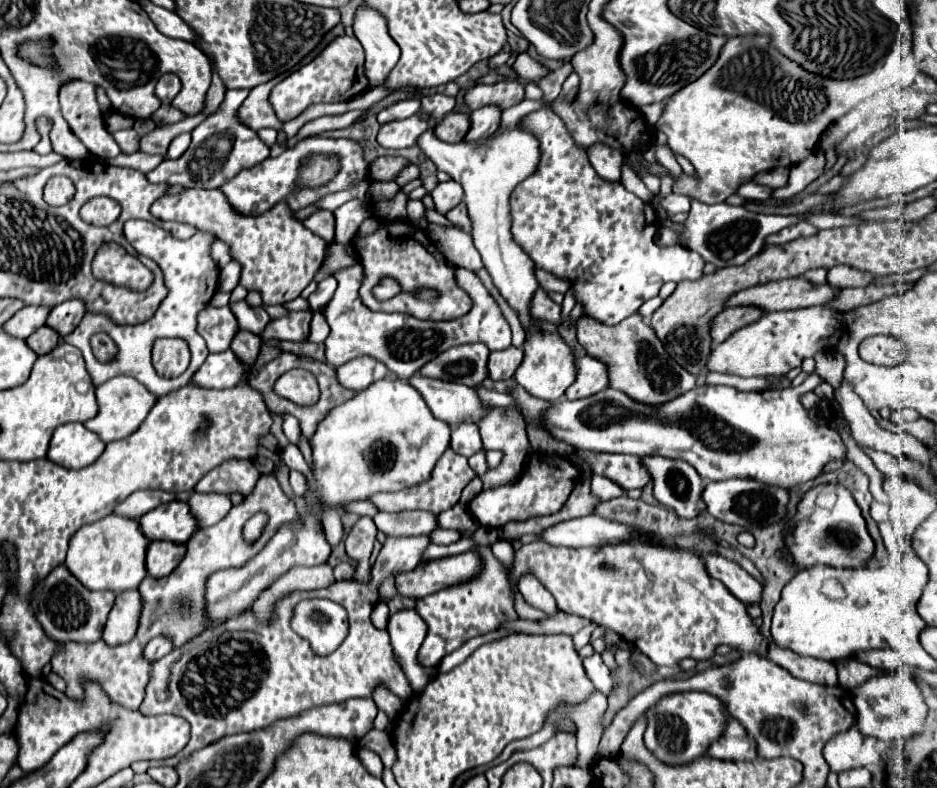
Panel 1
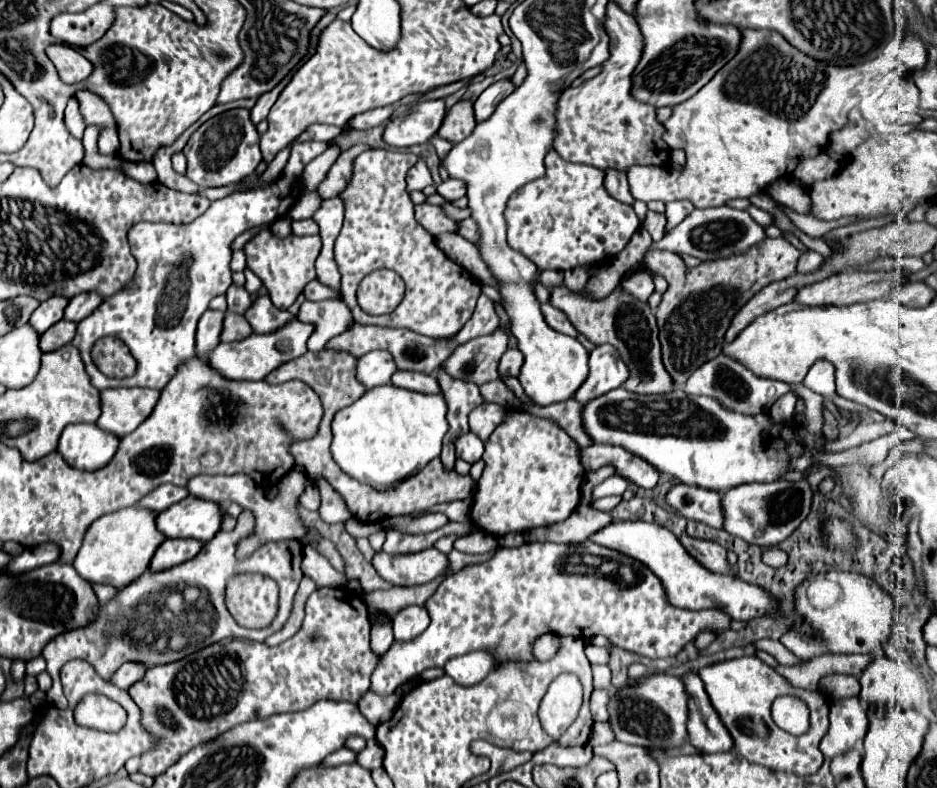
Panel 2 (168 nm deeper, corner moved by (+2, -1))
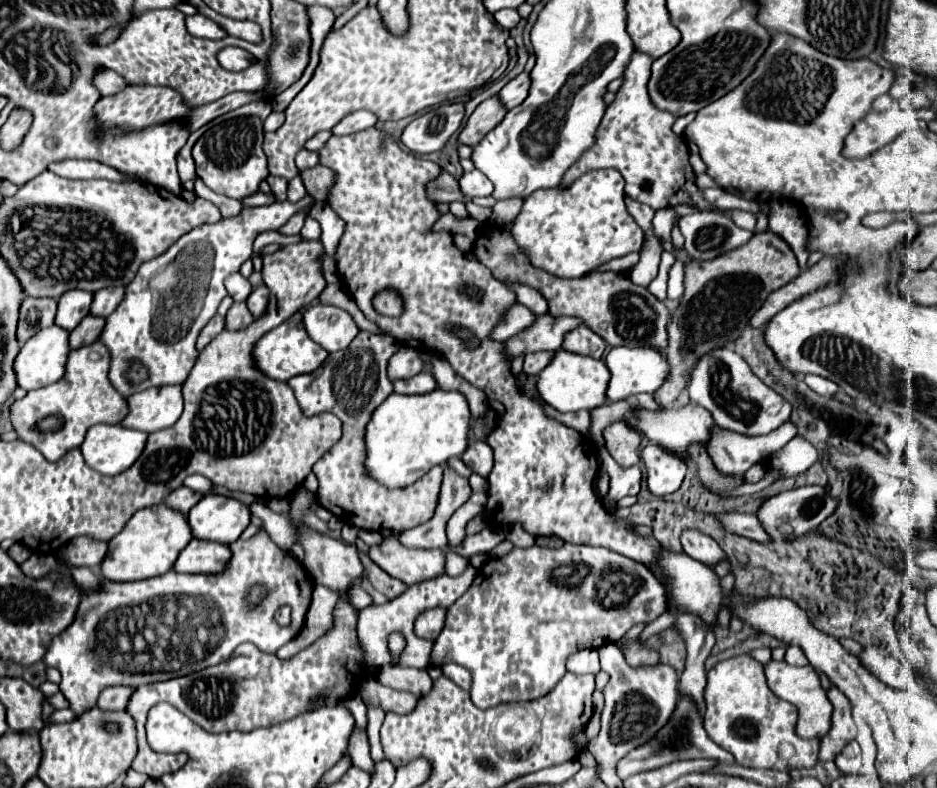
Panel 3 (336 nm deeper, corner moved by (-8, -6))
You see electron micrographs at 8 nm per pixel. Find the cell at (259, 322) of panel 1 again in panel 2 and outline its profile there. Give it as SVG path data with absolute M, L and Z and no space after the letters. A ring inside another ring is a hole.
M229 285L225 297L227 297L229 311L233 311L233 313L241 313L241 315L243 315L243 313L249 309L249 305L251 305L251 295L247 293L245 287Z

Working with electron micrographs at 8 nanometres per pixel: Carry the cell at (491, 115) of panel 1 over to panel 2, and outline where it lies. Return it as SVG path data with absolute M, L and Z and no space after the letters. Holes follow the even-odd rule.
M501 79L493 85L489 85L479 99L475 101L475 119L477 121L485 121L491 117L491 113L495 111L495 107L515 91L515 85L511 83L511 79Z

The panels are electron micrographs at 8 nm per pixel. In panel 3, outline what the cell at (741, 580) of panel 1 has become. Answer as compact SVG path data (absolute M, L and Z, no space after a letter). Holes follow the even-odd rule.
M685 530L683 538L681 538L681 544L683 544L683 550L691 558L695 558L703 564L715 566L721 560L727 560L727 554L721 550L721 546L711 536L699 534L697 530Z

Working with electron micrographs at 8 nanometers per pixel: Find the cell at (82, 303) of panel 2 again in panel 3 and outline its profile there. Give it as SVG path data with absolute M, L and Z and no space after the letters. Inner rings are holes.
M107 288L107 290L95 292L89 314L91 314L91 316L107 318L107 316L119 306L119 302L123 300L123 290L125 290L125 288Z

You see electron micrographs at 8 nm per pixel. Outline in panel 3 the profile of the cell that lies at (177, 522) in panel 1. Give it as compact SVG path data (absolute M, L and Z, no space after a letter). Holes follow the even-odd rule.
M207 494L187 514L193 538L231 544L247 528L251 512L239 500Z

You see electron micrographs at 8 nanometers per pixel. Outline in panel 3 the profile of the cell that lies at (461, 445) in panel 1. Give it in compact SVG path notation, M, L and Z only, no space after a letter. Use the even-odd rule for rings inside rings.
M473 440L467 450L463 452L461 460L479 476L485 476L491 472L491 466L493 466L493 450L487 442L483 440Z

